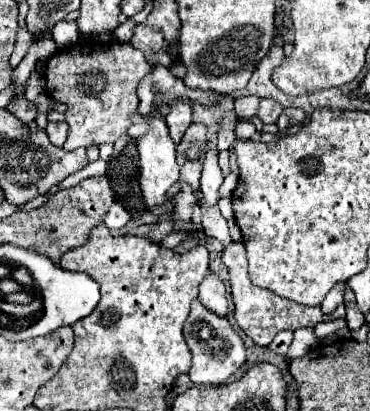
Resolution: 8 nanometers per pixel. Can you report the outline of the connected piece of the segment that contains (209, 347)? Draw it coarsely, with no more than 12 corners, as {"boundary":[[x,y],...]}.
{"boundary":[[199,299],[183,325],[195,385],[223,385],[245,363],[227,317]]}

